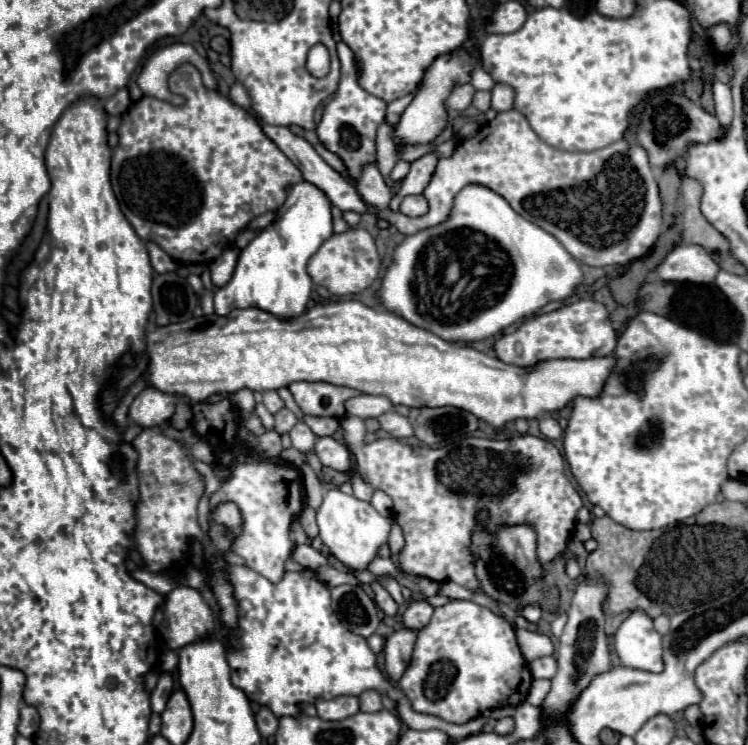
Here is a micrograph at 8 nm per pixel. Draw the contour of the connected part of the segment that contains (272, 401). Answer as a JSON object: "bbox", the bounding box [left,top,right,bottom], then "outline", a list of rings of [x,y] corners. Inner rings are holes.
{"bbox":[263,391,283,415],"outline":[[[265,391],[265,393],[263,393],[263,405],[267,407],[267,411],[269,411],[271,415],[275,415],[277,411],[283,409],[283,401],[281,401],[281,397],[277,395],[277,391]]]}

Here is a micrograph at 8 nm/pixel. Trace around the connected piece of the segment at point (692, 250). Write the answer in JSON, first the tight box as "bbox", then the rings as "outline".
{"bbox":[657,245,721,283],"outline":[[[677,245],[665,261],[657,267],[657,275],[663,281],[691,281],[713,283],[721,267],[699,245]]]}

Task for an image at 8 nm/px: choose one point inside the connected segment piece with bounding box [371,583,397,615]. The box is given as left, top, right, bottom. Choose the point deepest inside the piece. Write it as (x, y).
(382, 598)

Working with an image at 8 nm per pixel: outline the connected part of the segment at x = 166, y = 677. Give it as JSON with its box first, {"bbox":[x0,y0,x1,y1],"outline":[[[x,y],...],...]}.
{"bbox":[151,673,173,713],"outline":[[[161,673],[159,683],[157,683],[155,691],[151,693],[151,709],[153,709],[153,713],[161,713],[165,709],[165,703],[169,699],[171,691],[173,691],[173,677],[169,673]]]}

